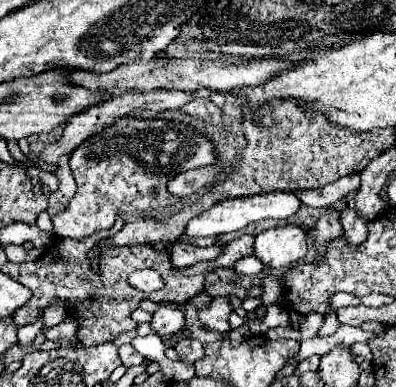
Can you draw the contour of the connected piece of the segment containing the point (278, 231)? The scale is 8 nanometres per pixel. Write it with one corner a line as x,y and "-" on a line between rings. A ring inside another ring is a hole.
287,223
255,237
255,257
273,269
289,267
307,253
307,233
301,225

